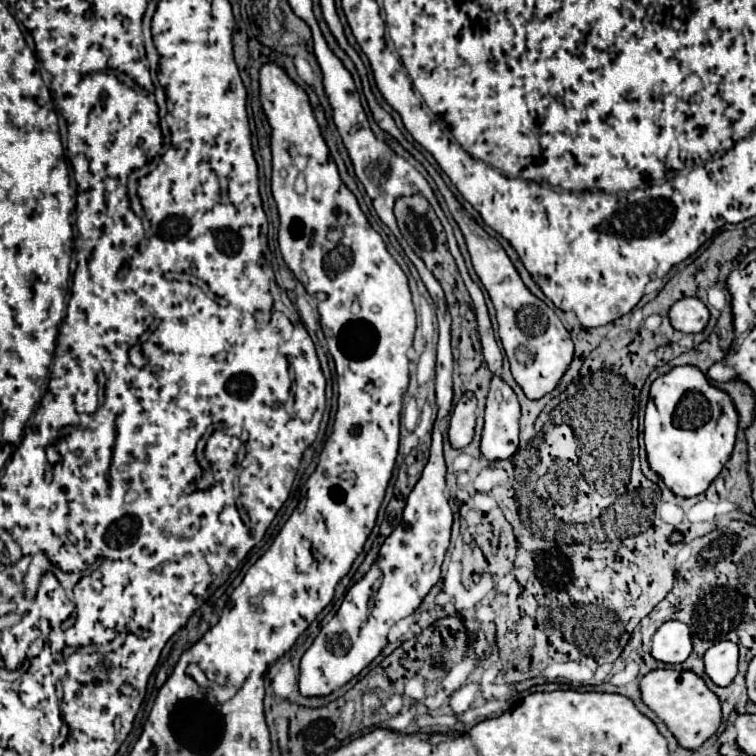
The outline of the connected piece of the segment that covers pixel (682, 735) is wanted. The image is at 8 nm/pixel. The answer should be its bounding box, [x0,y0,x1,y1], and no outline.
[639,668,721,750]

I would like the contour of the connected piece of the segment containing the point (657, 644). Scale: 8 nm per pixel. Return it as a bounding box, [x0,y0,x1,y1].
[651,622,691,664]

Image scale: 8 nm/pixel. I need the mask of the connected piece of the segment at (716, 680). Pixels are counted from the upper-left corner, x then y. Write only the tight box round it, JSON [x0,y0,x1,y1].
[705,642,739,686]

